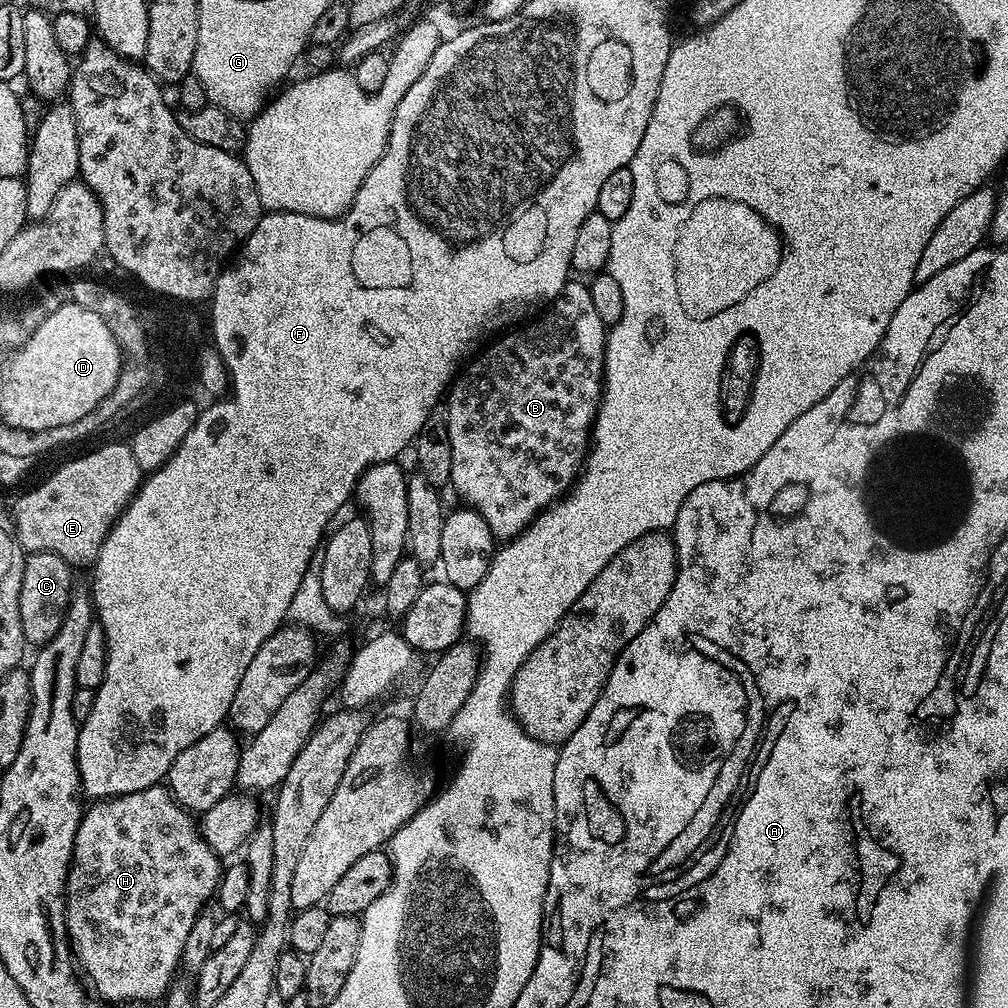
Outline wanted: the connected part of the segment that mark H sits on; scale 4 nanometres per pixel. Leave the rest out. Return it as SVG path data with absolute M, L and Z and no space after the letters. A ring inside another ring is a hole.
M155 784L146 790L138 790L134 794L122 794L114 796L111 800L97 800L89 803L83 809L78 834L74 838L72 847L72 859L74 861L71 868L68 869L68 887L66 889L66 919L68 922L68 942L72 949L75 963L79 971L92 979L91 987L101 992L99 995L105 1001L108 1000L156 1000L167 993L168 985L173 983L177 975L176 967L181 967L184 959L184 947L186 938L190 938L190 930L194 922L205 911L204 903L211 901L216 895L216 887L220 884L222 875L222 860L217 856L216 851L212 849L200 835L197 821L193 813L189 812L178 803L168 791L167 787Z

